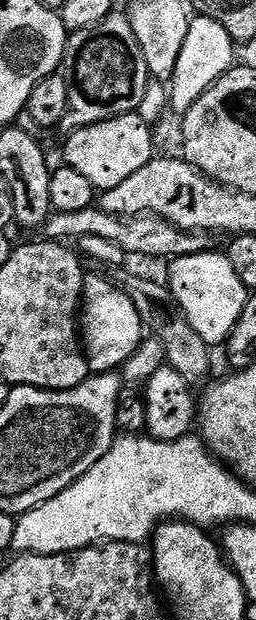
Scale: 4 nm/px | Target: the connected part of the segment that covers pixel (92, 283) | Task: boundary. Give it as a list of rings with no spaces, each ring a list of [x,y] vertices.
[[[88,275],[83,281],[81,343],[92,373],[107,374],[118,369],[145,338],[145,327],[137,308],[119,284],[107,276]]]

